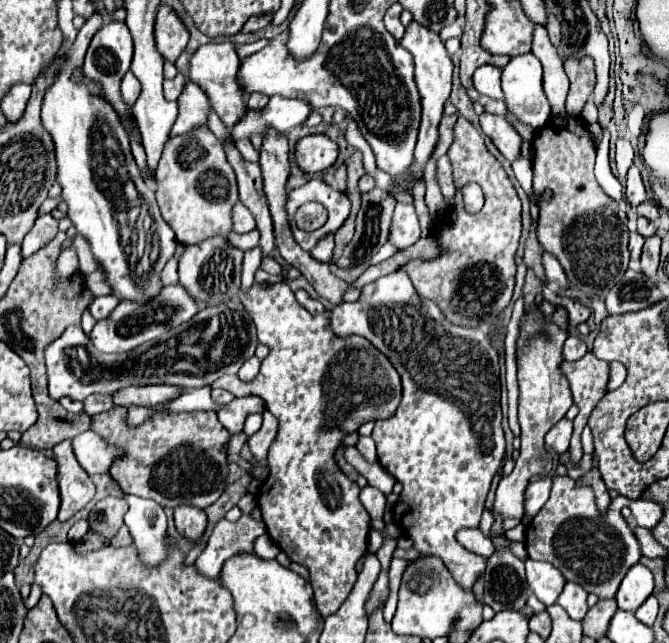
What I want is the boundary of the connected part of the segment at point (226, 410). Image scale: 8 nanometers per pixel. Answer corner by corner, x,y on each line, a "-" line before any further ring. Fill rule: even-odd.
240,397
240,399
234,399
232,403
228,403
226,407
222,407
218,411
218,419
220,423
234,435
238,431
244,429
244,421
250,413
264,413
264,403
262,399
258,397

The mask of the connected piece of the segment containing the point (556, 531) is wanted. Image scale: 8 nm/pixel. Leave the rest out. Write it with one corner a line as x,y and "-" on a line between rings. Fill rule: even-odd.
556,475
550,499
532,519
530,529
526,529
528,557
552,563
568,581
580,583
588,593
596,593
600,599
612,599
626,571
642,557
640,543
620,509
622,503
616,497
610,501
608,513
598,511
592,487
578,487
568,475
-
594,531
602,531
602,535
594,535

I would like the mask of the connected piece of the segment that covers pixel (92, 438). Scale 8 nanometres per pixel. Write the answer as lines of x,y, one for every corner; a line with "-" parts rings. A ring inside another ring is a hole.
86,431
74,437
74,453
88,475
108,473
112,463
126,455
124,447
104,441
94,431

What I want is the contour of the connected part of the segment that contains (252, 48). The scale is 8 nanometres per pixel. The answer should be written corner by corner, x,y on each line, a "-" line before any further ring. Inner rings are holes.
260,39
260,41
250,43
250,45
238,45
238,47
236,47
236,51
238,51
238,55
244,59
244,57
248,57
248,55
252,55
252,53
260,51
260,49
262,49
266,43
268,43
266,39

